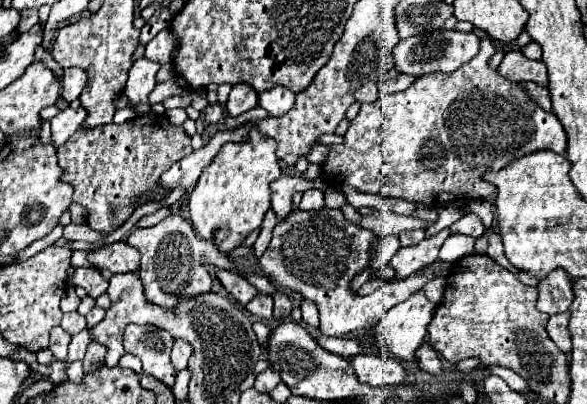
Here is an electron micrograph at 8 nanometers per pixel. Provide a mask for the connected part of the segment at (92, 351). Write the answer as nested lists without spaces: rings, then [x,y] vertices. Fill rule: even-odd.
[[[91,343],[87,347],[87,353],[83,357],[83,371],[89,373],[89,371],[95,371],[103,365],[103,359],[105,359],[105,353],[107,353],[107,347],[99,345],[99,343]]]

